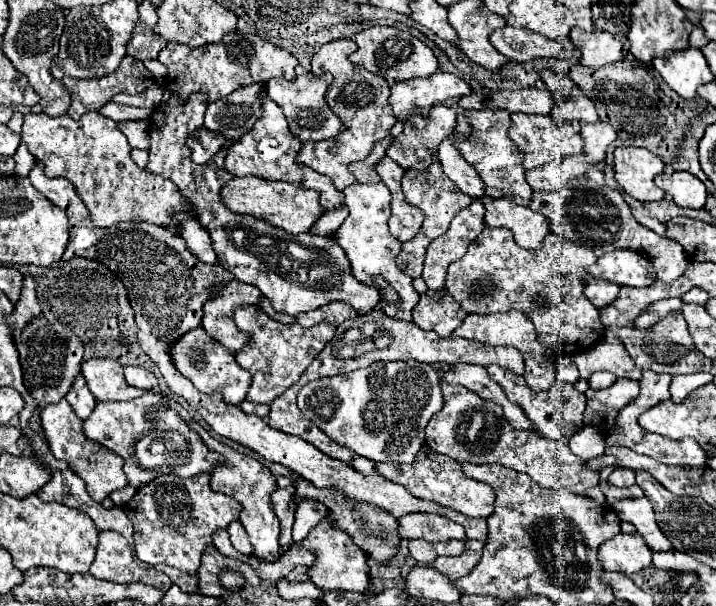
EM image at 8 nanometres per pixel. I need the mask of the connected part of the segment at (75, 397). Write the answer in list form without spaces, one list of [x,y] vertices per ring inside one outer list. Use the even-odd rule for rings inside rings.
[[[78,374],[70,386],[70,392],[64,396],[68,400],[68,404],[72,406],[72,410],[82,418],[86,420],[88,414],[92,414],[92,408],[96,404],[96,398],[88,392],[88,386],[84,384],[84,376]]]

